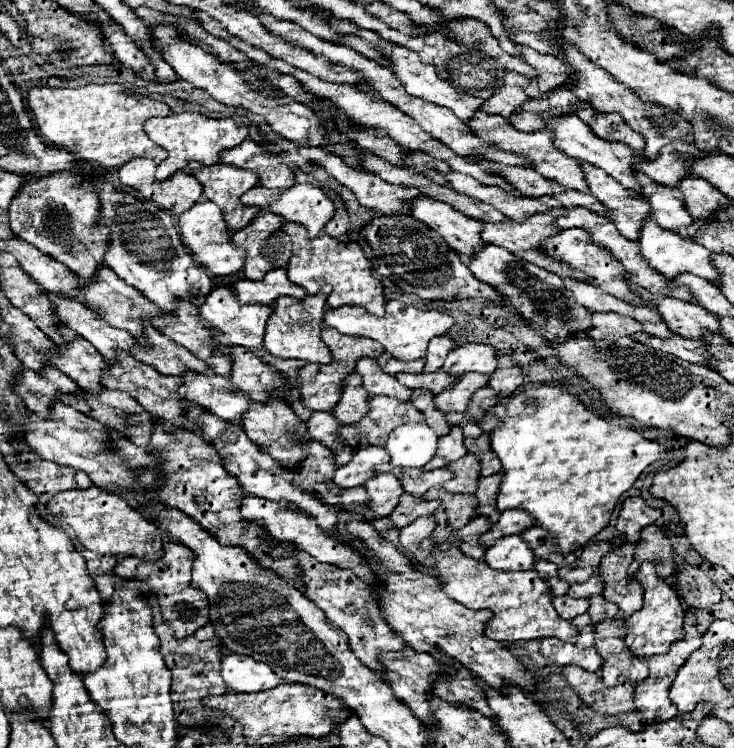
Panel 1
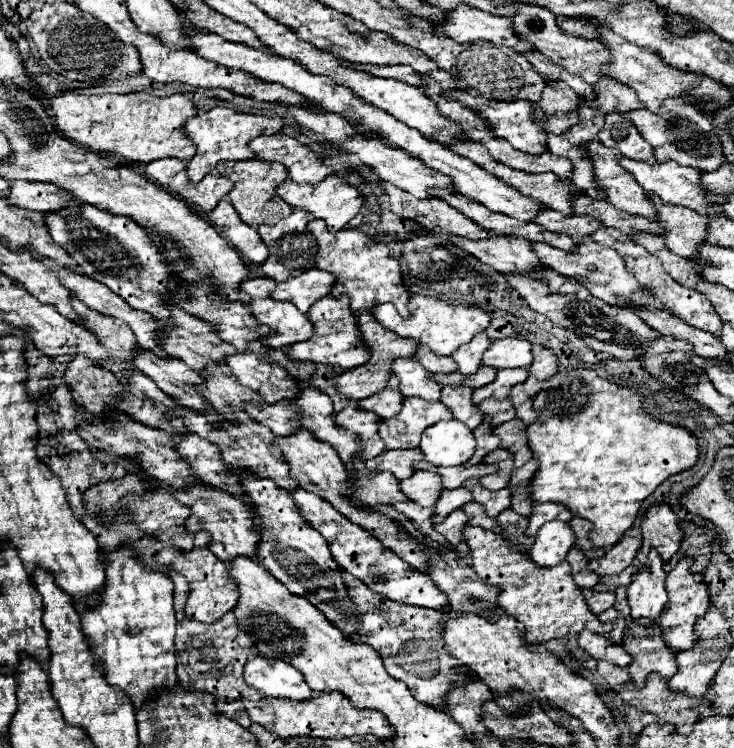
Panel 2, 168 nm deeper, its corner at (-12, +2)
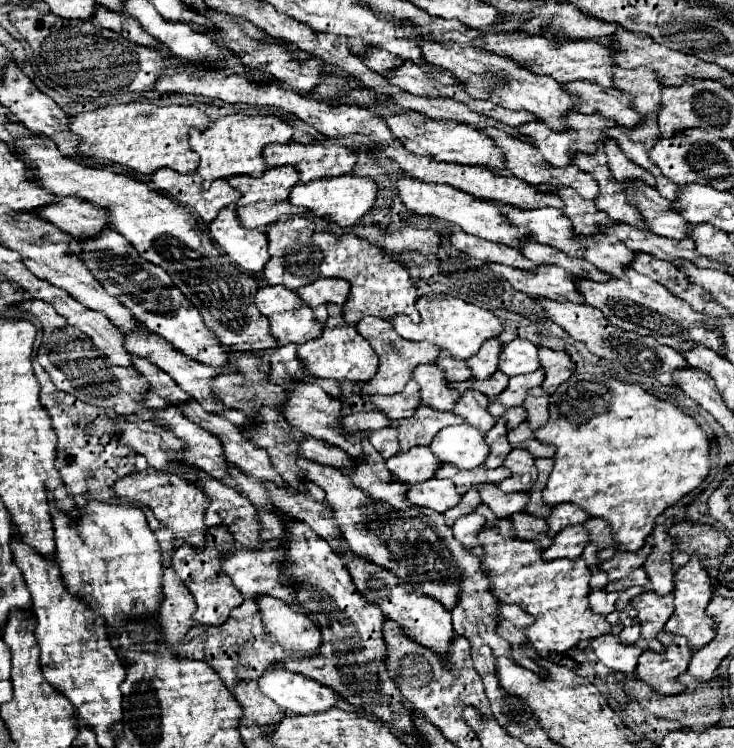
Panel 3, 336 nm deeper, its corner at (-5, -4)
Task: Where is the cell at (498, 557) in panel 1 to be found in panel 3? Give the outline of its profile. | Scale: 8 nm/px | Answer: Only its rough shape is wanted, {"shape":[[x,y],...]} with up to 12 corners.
{"shape":[[567,526],[553,536],[543,560],[575,560],[589,538],[583,526]]}

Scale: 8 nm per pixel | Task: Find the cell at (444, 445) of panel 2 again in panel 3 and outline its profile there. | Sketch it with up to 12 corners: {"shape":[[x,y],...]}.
{"shape":[[469,424],[443,428],[429,448],[459,470],[481,466],[485,436]]}

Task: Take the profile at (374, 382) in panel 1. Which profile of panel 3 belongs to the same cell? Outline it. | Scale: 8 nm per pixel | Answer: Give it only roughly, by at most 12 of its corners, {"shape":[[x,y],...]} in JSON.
{"shape":[[419,364],[413,380],[423,406],[449,412],[457,390],[435,364]]}

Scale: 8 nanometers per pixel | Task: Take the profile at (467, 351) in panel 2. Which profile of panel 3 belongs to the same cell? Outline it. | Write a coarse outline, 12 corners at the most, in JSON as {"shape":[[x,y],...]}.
{"shape":[[487,340],[465,360],[473,378],[489,378],[497,370],[501,342]]}

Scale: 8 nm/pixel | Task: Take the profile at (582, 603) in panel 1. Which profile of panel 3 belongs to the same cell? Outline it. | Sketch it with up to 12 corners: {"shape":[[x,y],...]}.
{"shape":[[591,590],[589,604],[597,614],[615,610],[617,592]]}

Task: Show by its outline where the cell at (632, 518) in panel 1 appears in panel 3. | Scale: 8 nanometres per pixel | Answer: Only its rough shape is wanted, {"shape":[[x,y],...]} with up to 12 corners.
{"shape":[[667,529],[651,532],[653,552],[643,570],[657,594],[673,590],[673,566]]}

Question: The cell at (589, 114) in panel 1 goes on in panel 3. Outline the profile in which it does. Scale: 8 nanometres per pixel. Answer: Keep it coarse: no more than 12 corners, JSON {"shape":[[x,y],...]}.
{"shape":[[605,140],[607,164],[613,178],[645,180],[655,186],[655,178],[645,168],[631,162],[619,144]]}

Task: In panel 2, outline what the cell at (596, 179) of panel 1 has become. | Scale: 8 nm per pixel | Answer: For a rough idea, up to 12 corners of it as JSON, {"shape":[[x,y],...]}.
{"shape":[[654,194],[662,238],[694,260],[708,242],[708,218]]}

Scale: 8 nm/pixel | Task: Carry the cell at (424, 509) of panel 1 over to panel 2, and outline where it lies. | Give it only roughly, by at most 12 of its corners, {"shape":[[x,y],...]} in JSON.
{"shape":[[468,488],[444,490],[436,502],[436,524],[472,500]]}

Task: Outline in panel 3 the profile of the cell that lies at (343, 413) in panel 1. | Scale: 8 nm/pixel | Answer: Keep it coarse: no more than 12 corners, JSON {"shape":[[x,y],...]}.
{"shape":[[409,380],[403,392],[371,396],[371,404],[391,420],[407,418],[419,402],[419,388]]}

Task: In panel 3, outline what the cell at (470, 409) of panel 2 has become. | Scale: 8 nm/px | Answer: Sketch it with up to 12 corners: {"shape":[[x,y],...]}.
{"shape":[[465,390],[451,410],[483,434],[495,426],[487,396]]}

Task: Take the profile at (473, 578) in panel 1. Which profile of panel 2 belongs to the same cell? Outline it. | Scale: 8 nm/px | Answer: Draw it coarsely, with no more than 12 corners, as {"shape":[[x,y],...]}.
{"shape":[[464,530],[472,568],[528,644],[610,632],[566,560],[536,566],[504,536]]}

